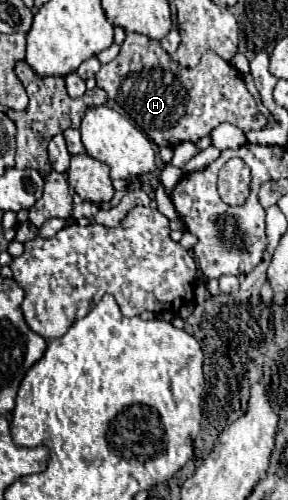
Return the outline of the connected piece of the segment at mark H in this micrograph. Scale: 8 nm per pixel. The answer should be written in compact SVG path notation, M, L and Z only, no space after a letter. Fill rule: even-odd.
M131 32L121 44L119 56L109 64L103 64L95 78L97 86L103 88L107 96L115 100L157 146L177 146L179 142L185 141L196 143L202 137L209 136L212 129L221 122L231 122L245 132L263 128L267 124L267 118L259 114L253 96L245 88L243 74L211 50L201 56L195 68L183 68L169 58L169 54L159 46L157 40Z

